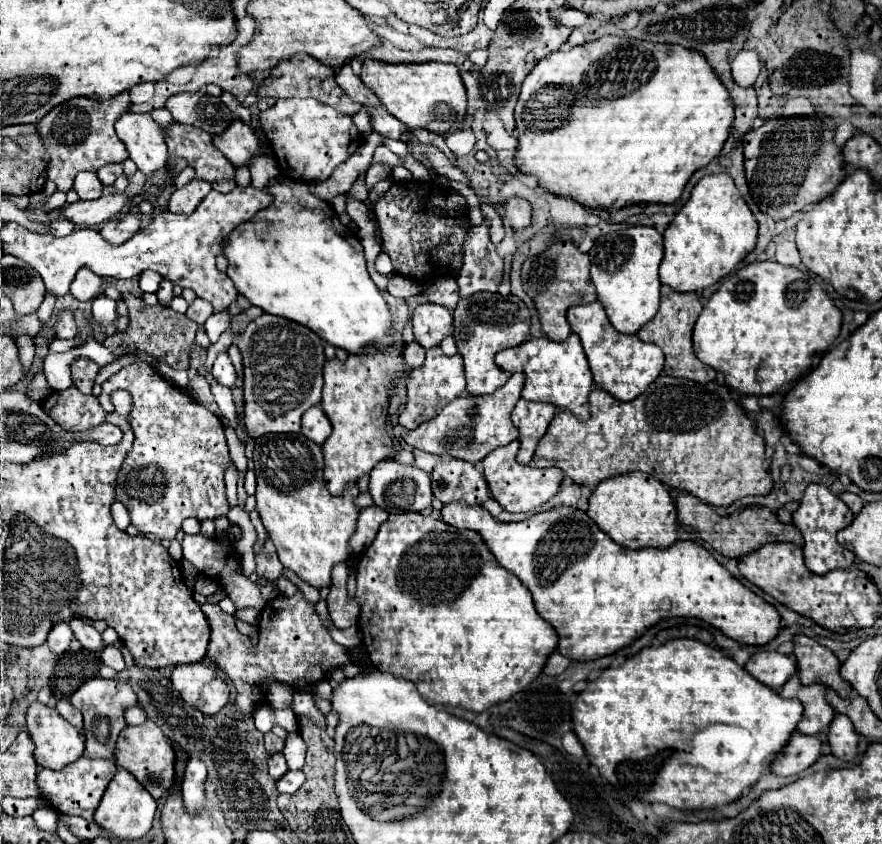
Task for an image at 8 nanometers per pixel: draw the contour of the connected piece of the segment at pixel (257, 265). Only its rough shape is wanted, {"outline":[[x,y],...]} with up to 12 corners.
{"outline":[[306,183],[230,233],[266,313],[362,353],[392,331],[360,241]]}

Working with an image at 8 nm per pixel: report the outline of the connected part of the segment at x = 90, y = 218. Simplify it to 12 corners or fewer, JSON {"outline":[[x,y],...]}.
{"outline":[[102,195],[66,203],[62,217],[78,227],[116,217],[134,195]]}

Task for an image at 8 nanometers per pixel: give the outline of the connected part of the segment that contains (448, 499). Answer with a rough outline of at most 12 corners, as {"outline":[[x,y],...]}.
{"outline":[[464,459],[432,471],[444,505],[482,505],[492,497],[484,473]]}

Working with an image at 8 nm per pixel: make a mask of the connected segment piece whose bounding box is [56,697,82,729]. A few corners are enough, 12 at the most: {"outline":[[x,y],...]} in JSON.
{"outline":[[60,697],[56,709],[72,725],[82,729],[82,713],[68,699]]}

